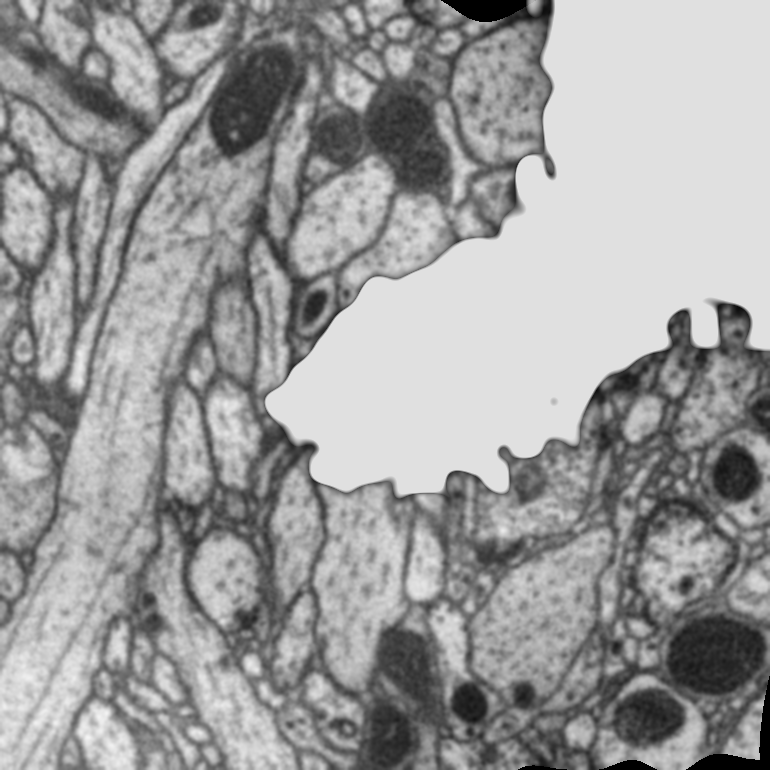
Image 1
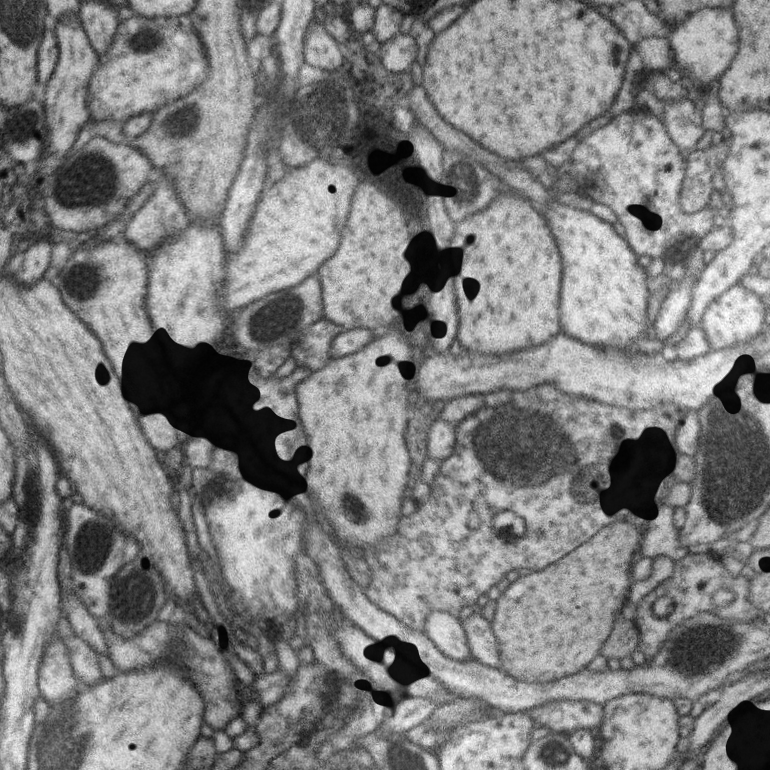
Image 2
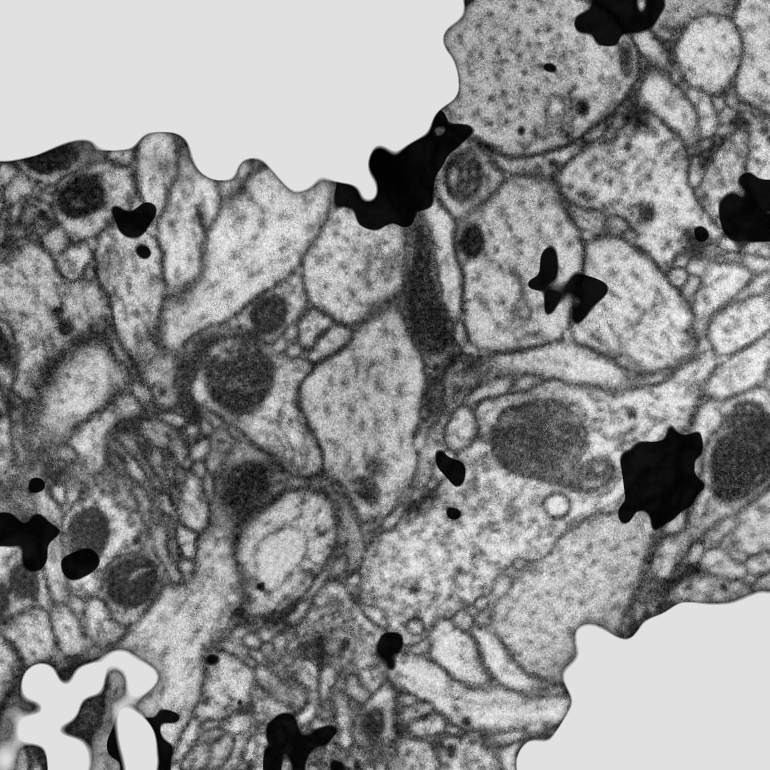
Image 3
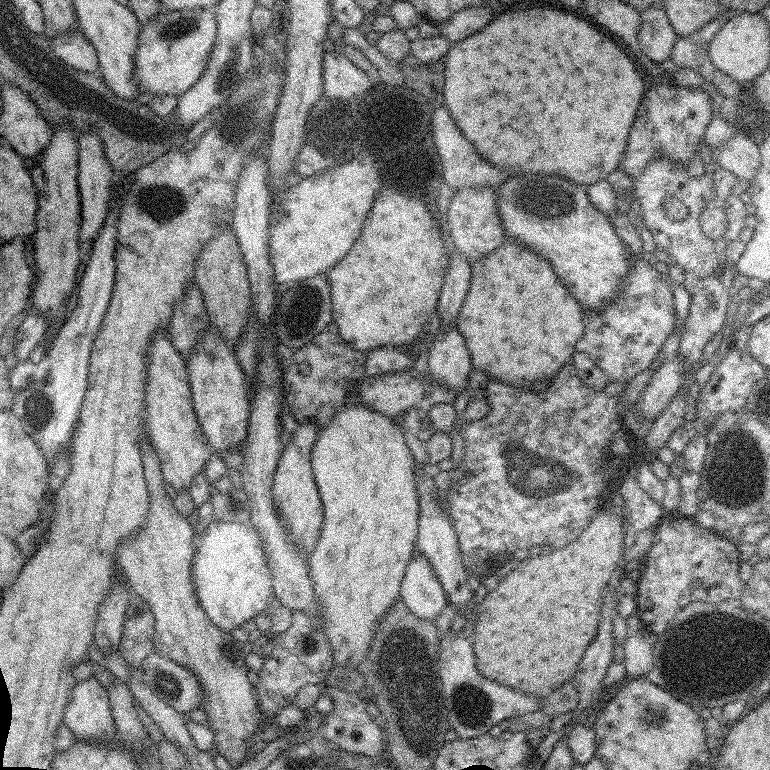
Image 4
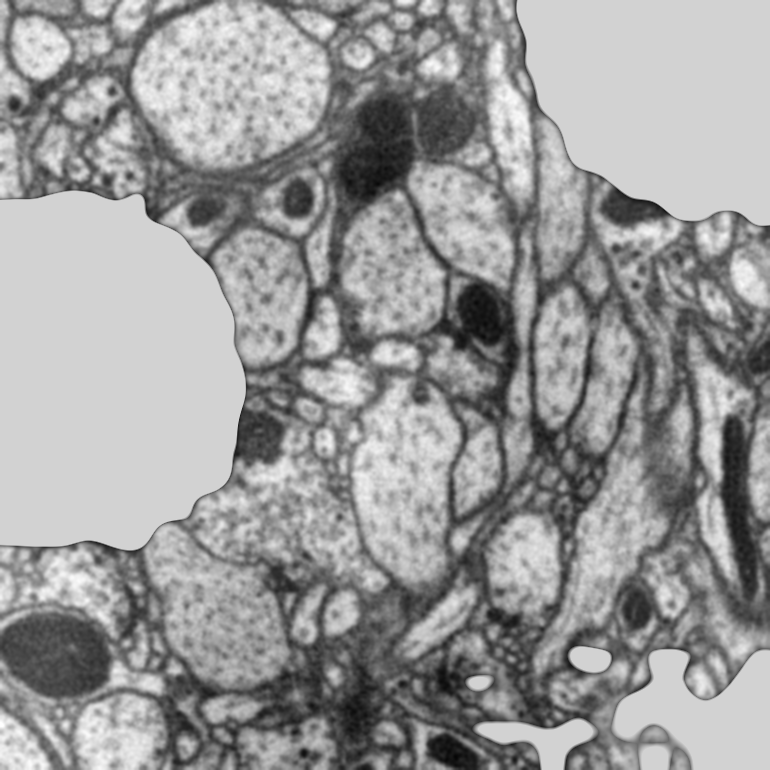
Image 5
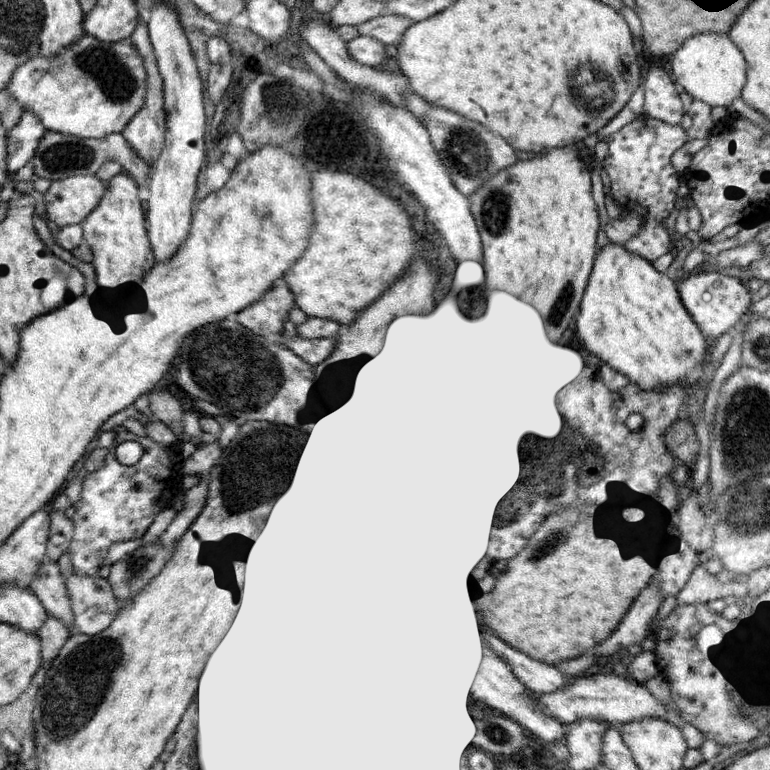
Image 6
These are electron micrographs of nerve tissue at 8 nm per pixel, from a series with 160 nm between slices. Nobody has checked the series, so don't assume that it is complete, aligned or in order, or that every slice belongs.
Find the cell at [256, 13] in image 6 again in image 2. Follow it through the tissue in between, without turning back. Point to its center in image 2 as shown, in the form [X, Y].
[320, 49]

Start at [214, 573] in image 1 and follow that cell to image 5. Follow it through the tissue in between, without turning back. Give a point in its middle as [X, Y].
[521, 559]

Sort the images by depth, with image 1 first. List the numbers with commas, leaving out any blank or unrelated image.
1, 4, 5, 2, 3, 6

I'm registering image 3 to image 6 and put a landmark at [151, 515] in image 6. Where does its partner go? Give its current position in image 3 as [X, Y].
[139, 523]

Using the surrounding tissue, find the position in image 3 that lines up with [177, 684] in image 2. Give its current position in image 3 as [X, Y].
[168, 673]

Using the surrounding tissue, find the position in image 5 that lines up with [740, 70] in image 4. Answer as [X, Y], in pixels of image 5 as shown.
[29, 70]

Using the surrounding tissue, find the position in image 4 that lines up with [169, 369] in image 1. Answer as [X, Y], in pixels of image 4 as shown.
[169, 369]

